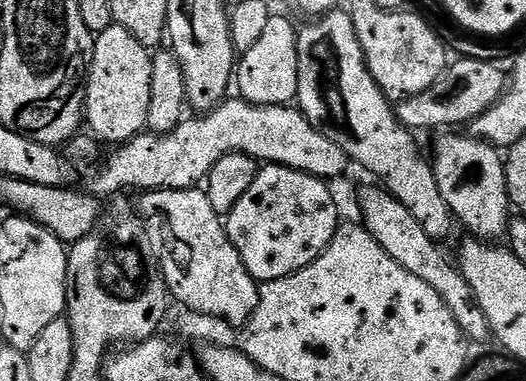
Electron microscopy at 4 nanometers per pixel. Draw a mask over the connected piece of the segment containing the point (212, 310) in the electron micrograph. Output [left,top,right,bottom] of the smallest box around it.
[139,188,260,328]

